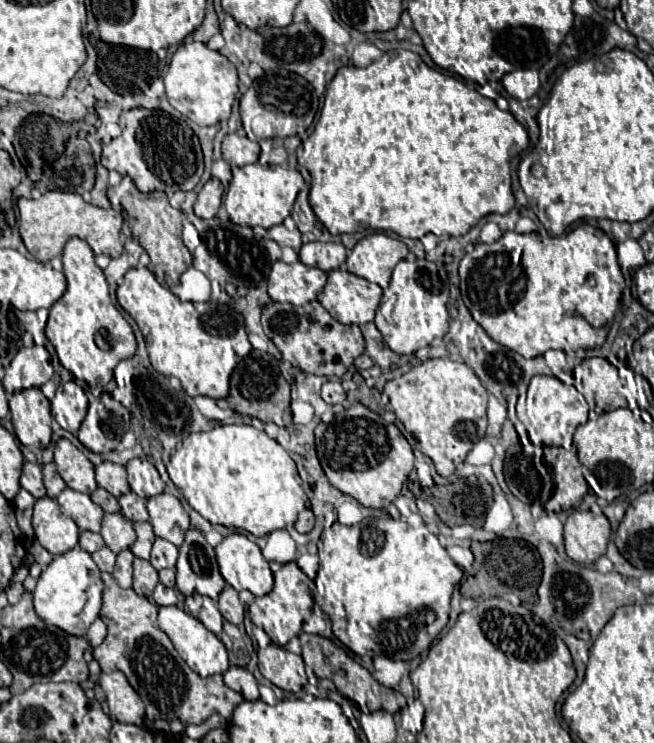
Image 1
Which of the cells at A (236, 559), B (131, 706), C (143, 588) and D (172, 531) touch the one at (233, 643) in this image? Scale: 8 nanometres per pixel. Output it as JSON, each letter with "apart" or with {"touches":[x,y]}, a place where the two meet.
{"A":"apart","B":"apart","C":"apart","D":"apart"}

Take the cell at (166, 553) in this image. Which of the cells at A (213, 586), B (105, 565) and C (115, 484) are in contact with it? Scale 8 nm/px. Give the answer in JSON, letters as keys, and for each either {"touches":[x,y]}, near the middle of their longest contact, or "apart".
{"A":{"touches":[176,558]},"B":"apart","C":"apart"}

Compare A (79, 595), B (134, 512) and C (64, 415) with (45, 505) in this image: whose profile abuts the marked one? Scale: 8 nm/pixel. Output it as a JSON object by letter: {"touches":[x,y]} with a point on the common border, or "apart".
{"A":{"touches":[66,551]},"B":"apart","C":"apart"}

